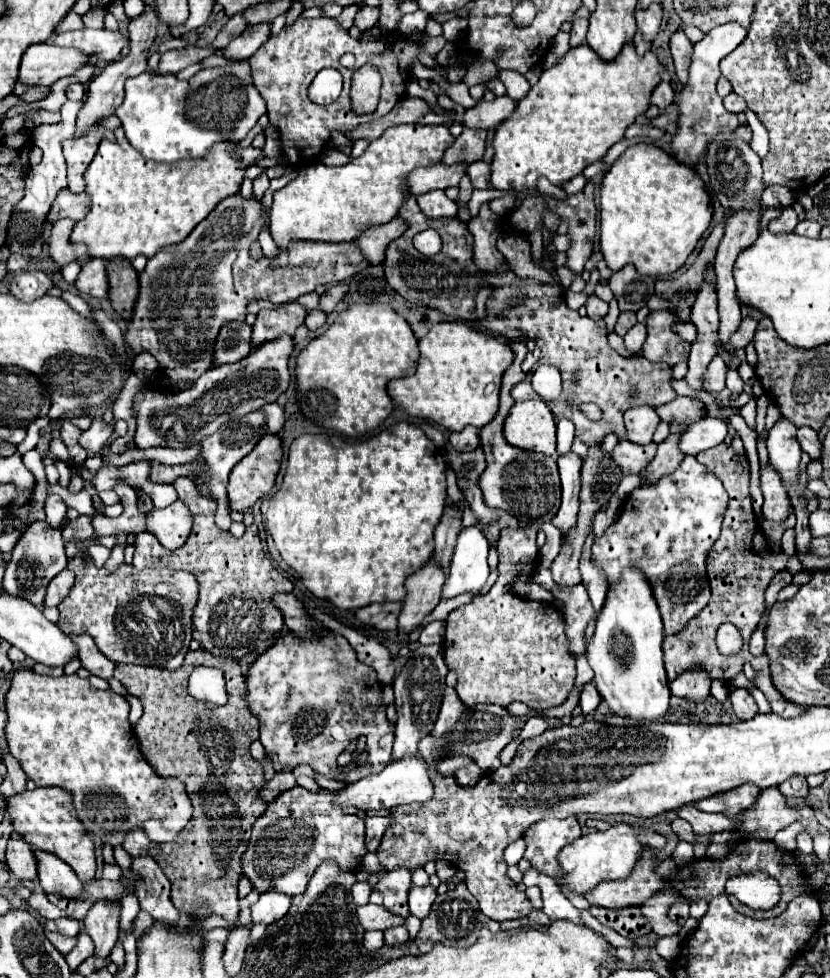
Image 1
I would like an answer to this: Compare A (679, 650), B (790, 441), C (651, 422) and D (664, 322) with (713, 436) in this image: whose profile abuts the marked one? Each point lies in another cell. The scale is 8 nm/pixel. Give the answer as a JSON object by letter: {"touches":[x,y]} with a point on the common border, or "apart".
{"A":{"touches":[708,448]},"B":"apart","C":"apart","D":"apart"}

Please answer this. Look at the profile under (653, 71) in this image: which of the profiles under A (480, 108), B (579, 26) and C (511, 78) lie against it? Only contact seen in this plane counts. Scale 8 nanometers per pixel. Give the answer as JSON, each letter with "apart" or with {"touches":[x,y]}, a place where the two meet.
{"A":{"touches":[508,117]},"B":{"touches":[578,45]},"C":{"touches":[525,95]}}

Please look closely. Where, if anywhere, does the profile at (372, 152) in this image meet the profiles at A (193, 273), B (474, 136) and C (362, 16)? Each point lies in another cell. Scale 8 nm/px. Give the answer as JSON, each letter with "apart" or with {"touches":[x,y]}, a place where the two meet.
{"A":{"touches":[315,240]},"B":{"touches":[446,149]},"C":"apart"}

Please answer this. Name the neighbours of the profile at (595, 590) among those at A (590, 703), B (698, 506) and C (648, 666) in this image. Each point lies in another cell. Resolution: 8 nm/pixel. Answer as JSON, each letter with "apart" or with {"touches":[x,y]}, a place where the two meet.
{"A":"apart","B":{"touches":[596,566]},"C":{"touches":[604,600]}}

